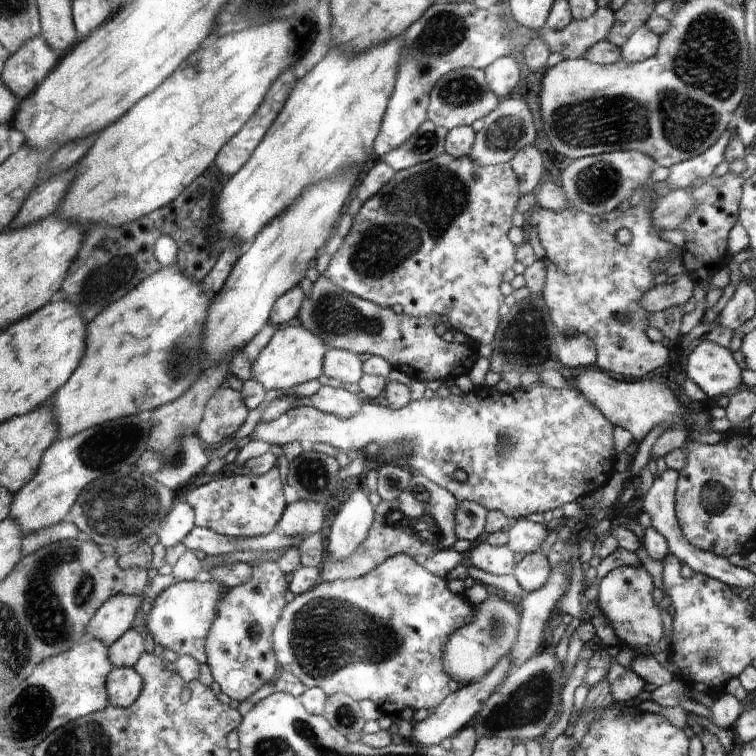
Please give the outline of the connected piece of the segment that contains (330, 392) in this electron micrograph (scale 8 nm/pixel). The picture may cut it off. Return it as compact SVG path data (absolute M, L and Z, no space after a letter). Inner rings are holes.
M322 385L318 388L318 392L306 400L306 403L316 407L316 410L332 413L338 418L350 418L358 414L364 406L368 406L370 401L360 398L358 393Z

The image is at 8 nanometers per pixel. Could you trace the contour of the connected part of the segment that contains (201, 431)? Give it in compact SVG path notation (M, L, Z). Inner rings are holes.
M220 387L206 402L197 435L207 446L218 444L230 438L232 434L236 434L236 431L244 424L249 410L241 392L231 387Z

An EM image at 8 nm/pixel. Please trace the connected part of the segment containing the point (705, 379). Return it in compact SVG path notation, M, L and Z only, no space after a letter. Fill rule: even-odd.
M704 339L688 353L687 378L692 379L710 398L720 396L725 401L727 397L743 387L743 370L732 354L729 348Z

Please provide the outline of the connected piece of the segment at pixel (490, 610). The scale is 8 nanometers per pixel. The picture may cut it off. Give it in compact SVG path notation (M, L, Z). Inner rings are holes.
M492 592L482 604L476 606L474 620L448 637L448 650L444 650L443 669L448 670L452 680L456 680L462 686L468 686L470 682L474 684L476 680L482 682L482 678L498 662L498 658L507 657L511 653L518 642L518 626L520 626L518 610L520 610L519 606L504 602Z

